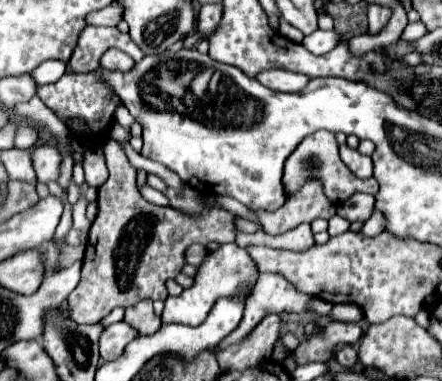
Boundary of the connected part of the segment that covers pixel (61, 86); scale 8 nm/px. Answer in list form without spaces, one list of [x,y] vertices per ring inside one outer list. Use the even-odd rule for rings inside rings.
[[[64,73],[56,83],[48,83],[48,85],[42,85],[38,89],[38,97],[50,107],[56,111],[56,115],[66,121],[70,117],[82,117],[90,129],[100,129],[100,147],[106,143],[108,139],[108,129],[114,121],[114,109],[116,105],[120,103],[120,99],[98,79],[96,73],[84,73],[84,75],[78,75],[78,73]]]

